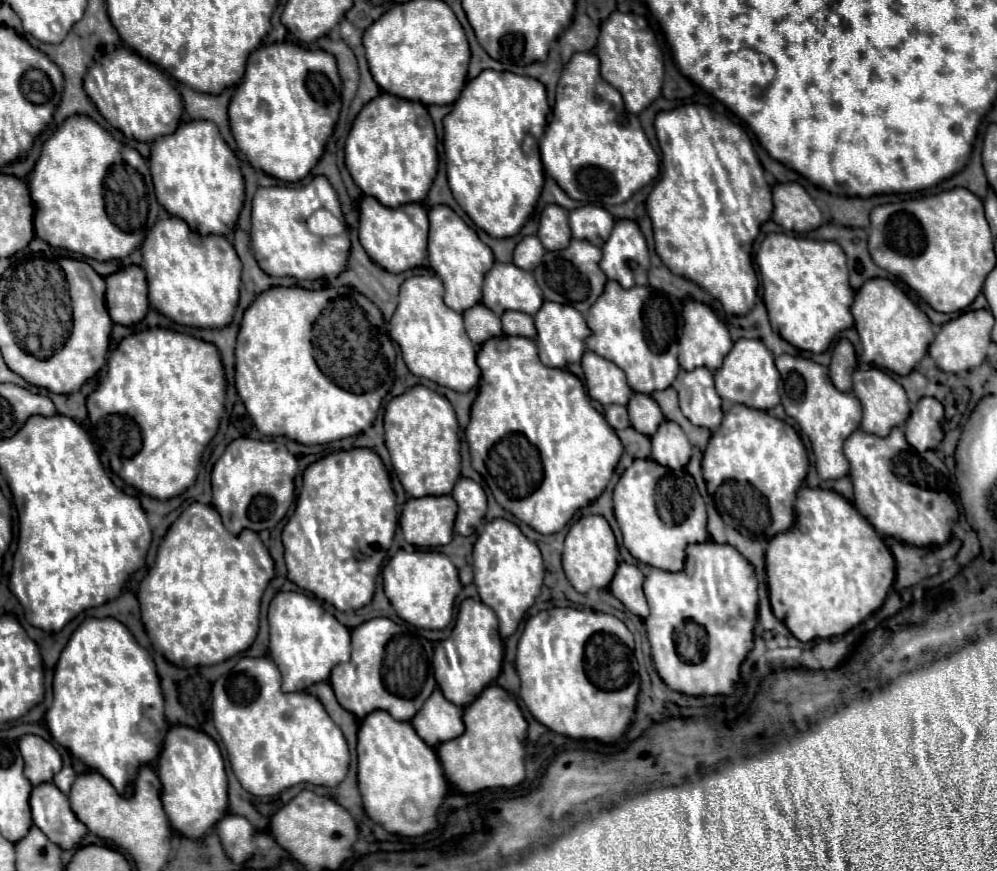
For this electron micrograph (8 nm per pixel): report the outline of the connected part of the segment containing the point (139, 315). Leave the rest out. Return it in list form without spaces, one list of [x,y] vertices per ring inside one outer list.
[[[139,266],[123,268],[105,278],[107,310],[115,324],[131,326],[145,318],[149,310],[147,276]]]

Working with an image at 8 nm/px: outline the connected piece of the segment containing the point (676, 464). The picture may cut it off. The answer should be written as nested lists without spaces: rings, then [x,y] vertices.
[[[669,420],[661,422],[657,434],[651,438],[651,446],[653,446],[651,458],[671,470],[685,468],[691,458],[689,438],[685,436],[679,424]]]

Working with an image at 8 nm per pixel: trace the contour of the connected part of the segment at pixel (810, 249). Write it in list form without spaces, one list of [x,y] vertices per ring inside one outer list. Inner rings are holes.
[[[769,234],[763,240],[755,256],[755,262],[762,279],[763,300],[769,312],[771,328],[795,348],[815,354],[825,352],[834,343],[841,330],[853,326],[853,316],[849,308],[855,292],[849,286],[845,252],[835,242],[819,242],[793,234]]]

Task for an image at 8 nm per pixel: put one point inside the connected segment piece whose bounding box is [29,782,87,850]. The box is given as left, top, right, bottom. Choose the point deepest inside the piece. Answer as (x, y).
(50, 809)

